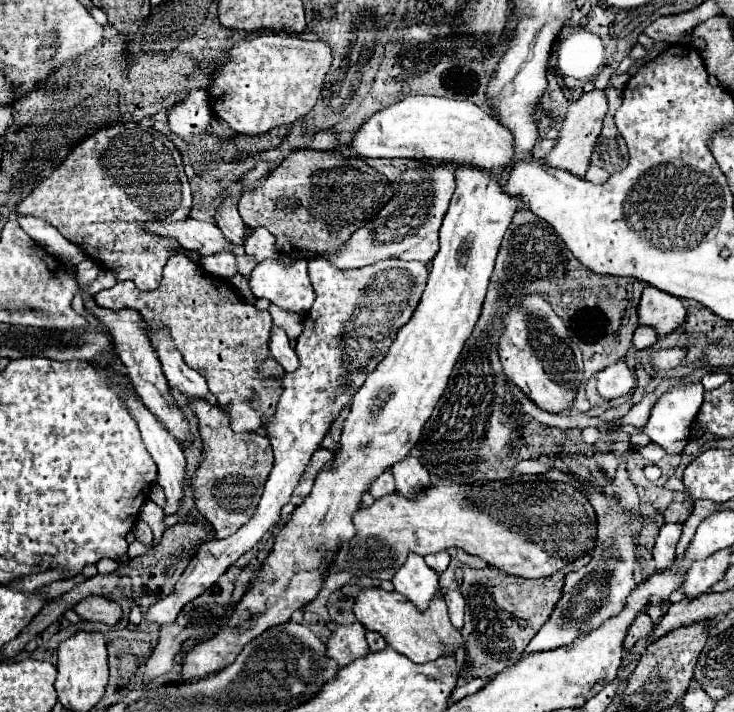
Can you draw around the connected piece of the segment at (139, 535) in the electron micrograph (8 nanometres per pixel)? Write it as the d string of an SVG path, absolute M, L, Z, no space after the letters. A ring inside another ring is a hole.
M139 520L137 524L135 524L135 528L133 528L133 534L135 534L135 538L139 540L139 542L143 542L143 544L151 544L151 528L143 522L143 520Z

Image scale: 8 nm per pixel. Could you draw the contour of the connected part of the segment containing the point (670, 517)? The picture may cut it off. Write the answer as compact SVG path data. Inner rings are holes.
M689 496L685 500L671 500L671 504L665 510L665 522L683 524L689 518L691 510L693 510L693 500L689 500Z

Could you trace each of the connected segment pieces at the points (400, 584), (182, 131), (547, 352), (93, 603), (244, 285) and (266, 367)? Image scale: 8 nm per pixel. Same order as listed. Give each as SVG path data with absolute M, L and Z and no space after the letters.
M409 554L405 566L395 574L393 584L395 590L403 594L409 602L413 602L415 608L421 612L429 608L433 596L443 594L437 572L433 572L417 554Z
M189 90L187 98L169 110L167 126L173 134L189 142L193 136L205 136L213 108L209 108L209 96L205 90Z
M531 294L509 314L503 316L505 330L501 334L499 356L505 376L541 410L559 414L571 406L577 388L583 382L581 350L571 342L563 320L551 310L547 298Z
M91 596L83 602L79 602L75 606L75 612L83 620L103 622L103 624L109 624L109 626L115 626L123 618L123 610L117 602L113 602L109 598L97 598L97 596Z
M235 274L229 282L231 282L233 290L241 296L241 300L245 300L245 304L255 304L255 302L257 302L257 298L253 296L253 292L251 292L251 288L249 288L249 280L247 280L245 276Z
M269 358L269 360L263 362L263 368L261 368L259 372L265 374L265 376L271 376L271 378L277 378L277 376L283 374L283 368L281 368L273 358Z

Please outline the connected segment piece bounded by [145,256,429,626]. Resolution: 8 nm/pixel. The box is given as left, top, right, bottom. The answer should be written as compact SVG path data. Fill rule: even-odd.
M323 256L309 260L309 276L317 298L307 314L303 334L297 338L295 350L301 366L283 376L285 390L279 398L275 420L267 426L267 438L271 440L275 452L275 466L265 484L259 508L255 516L233 536L225 540L213 538L201 544L199 552L191 558L187 570L179 578L173 594L147 610L147 624L171 624L187 602L211 588L241 554L251 550L263 538L263 534L277 524L281 508L289 502L305 466L319 448L319 442L327 434L335 416L353 400L367 374L373 372L373 368L377 368L377 364L383 360L397 330L413 316L425 290L427 274L427 264L423 262L385 260L365 268L339 270L333 268L333 264L329 264Z

